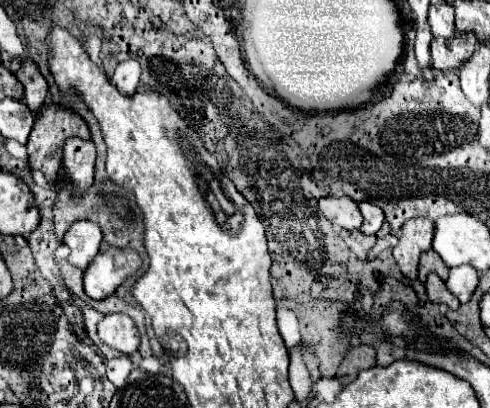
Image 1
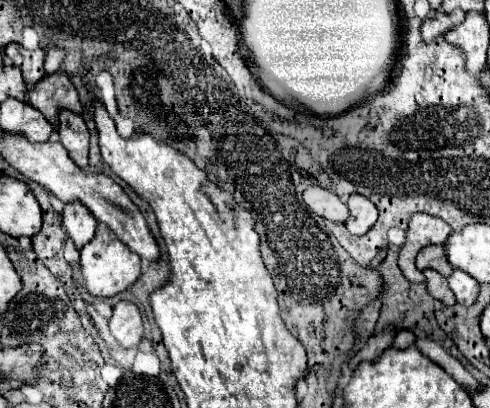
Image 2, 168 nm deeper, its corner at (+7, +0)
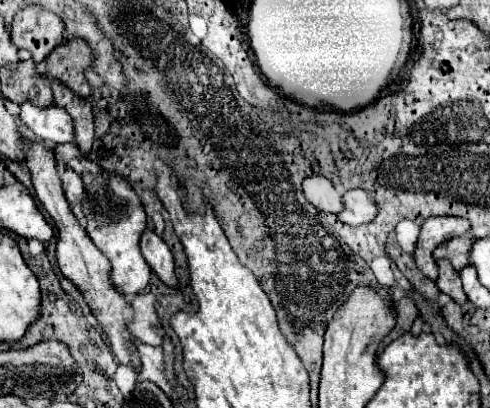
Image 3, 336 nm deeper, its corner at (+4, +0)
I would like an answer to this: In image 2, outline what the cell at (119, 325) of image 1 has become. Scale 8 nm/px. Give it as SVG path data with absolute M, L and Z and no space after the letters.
M118 302L114 306L114 312L108 320L108 328L110 328L110 334L124 348L136 348L144 336L140 312L132 302Z

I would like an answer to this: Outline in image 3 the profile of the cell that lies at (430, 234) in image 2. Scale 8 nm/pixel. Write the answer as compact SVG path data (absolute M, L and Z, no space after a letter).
M431 216L423 222L417 250L415 250L415 262L419 270L431 278L437 280L437 262L433 258L433 250L447 240L449 236L459 236L465 234L471 228L467 218L459 216Z

